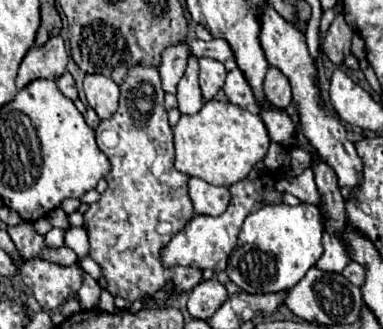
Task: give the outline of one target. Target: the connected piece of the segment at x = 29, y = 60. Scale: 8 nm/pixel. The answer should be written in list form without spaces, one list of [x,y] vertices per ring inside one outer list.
[[[52,36],[44,46],[32,46],[26,52],[18,70],[16,86],[20,90],[36,78],[56,80],[66,72],[66,64],[68,64],[68,52],[64,48],[64,40],[62,36]]]

